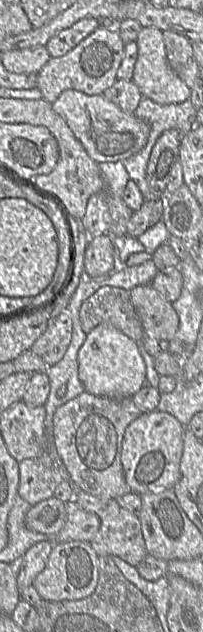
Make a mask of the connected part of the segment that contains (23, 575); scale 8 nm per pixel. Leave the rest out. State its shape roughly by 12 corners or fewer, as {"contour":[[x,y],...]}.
{"contour":[[52,539],[26,551],[16,577],[20,592],[32,585],[44,570]]}

